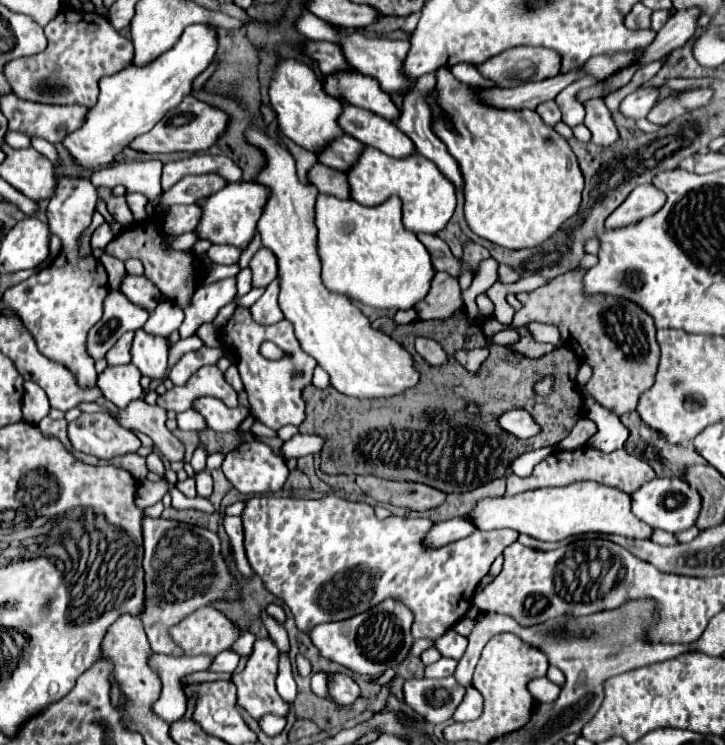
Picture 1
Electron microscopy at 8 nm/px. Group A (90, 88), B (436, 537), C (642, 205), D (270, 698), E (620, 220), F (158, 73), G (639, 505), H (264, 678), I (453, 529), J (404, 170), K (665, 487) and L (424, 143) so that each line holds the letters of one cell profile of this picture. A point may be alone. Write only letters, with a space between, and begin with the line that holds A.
A
B I
C E
D H
F
G K
J
L

